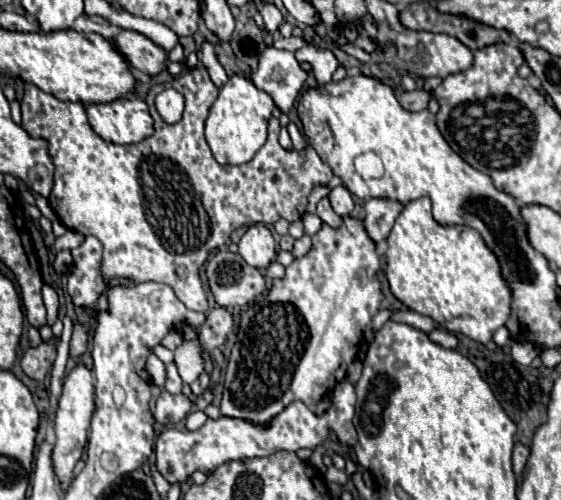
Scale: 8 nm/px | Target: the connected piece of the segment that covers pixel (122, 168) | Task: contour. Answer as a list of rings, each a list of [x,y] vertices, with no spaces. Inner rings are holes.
[[[202,65],[180,77],[174,77],[168,83],[154,85],[144,99],[154,119],[154,133],[136,145],[114,145],[106,143],[92,131],[82,103],[62,103],[50,93],[42,93],[38,87],[26,85],[22,99],[22,127],[30,137],[48,141],[48,155],[54,163],[54,185],[48,197],[50,207],[68,229],[80,233],[84,229],[84,233],[100,239],[104,245],[102,277],[106,283],[120,277],[128,279],[130,287],[146,281],[166,283],[174,289],[184,305],[208,305],[200,271],[208,261],[210,251],[222,249],[228,243],[232,231],[238,227],[252,223],[272,225],[278,219],[286,219],[288,223],[302,219],[312,189],[328,185],[332,179],[332,169],[322,163],[312,145],[306,145],[304,151],[296,151],[284,149],[278,143],[280,125],[276,117],[270,117],[268,139],[250,163],[238,167],[218,165],[204,139],[204,121],[216,97],[218,87],[212,83],[206,67]],[[168,87],[180,91],[186,99],[184,115],[176,125],[166,125],[154,109],[154,97]]]

